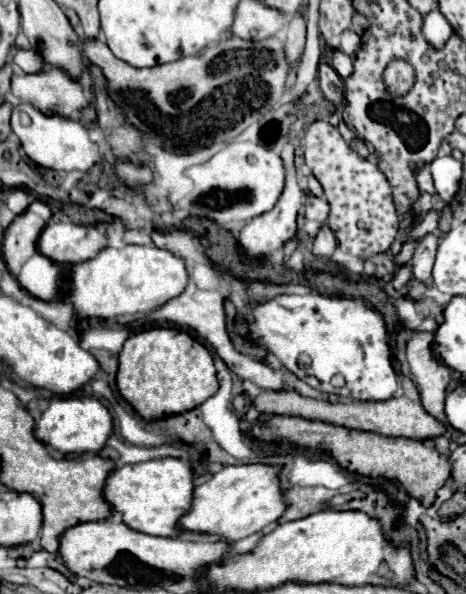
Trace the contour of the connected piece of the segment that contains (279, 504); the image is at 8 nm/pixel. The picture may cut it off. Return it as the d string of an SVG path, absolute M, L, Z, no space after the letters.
M228 465L214 473L206 483L194 489L192 507L178 519L186 533L216 535L226 541L240 541L278 521L286 511L284 495L278 483L278 467L270 465Z

